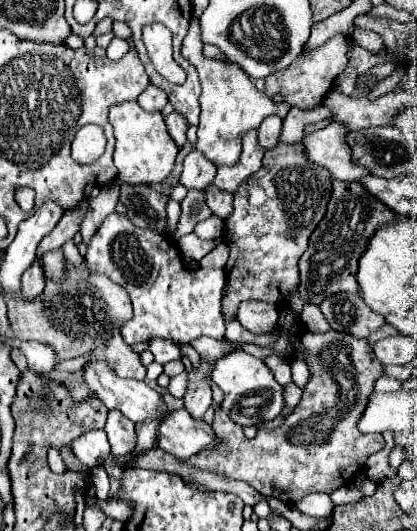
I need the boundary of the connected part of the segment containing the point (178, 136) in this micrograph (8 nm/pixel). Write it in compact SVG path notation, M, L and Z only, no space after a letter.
M172 112L168 114L166 118L166 126L168 126L168 132L170 136L174 138L174 142L178 144L178 148L182 148L182 144L186 142L186 130L188 130L188 124L186 124L186 118L178 112Z

